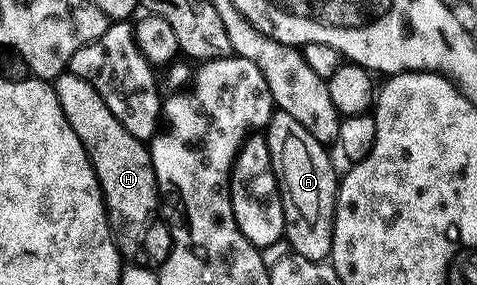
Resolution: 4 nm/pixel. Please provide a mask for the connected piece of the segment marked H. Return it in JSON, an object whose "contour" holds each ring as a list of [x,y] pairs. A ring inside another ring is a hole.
{"contour":[[[69,72],[53,79],[52,85],[56,96],[60,100],[60,108],[72,124],[72,132],[80,140],[80,144],[86,149],[88,160],[92,164],[94,174],[98,177],[98,183],[102,189],[102,199],[106,202],[106,216],[110,220],[110,232],[114,235],[114,242],[118,245],[118,253],[122,255],[127,263],[147,268],[157,268],[170,255],[170,228],[160,213],[160,195],[158,192],[158,181],[152,168],[152,160],[147,143],[140,141],[116,116],[112,116],[112,108],[104,104],[100,92],[88,84],[80,76]]]}

